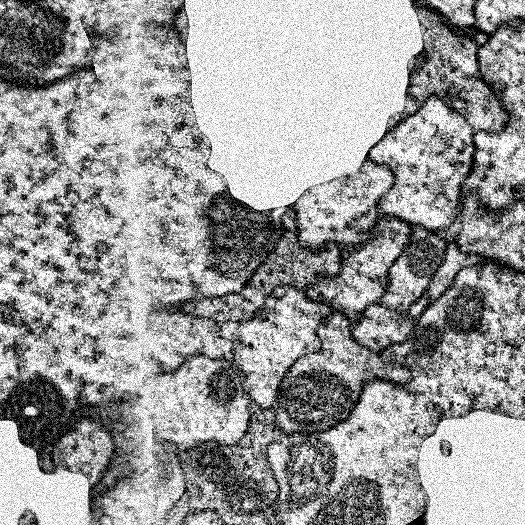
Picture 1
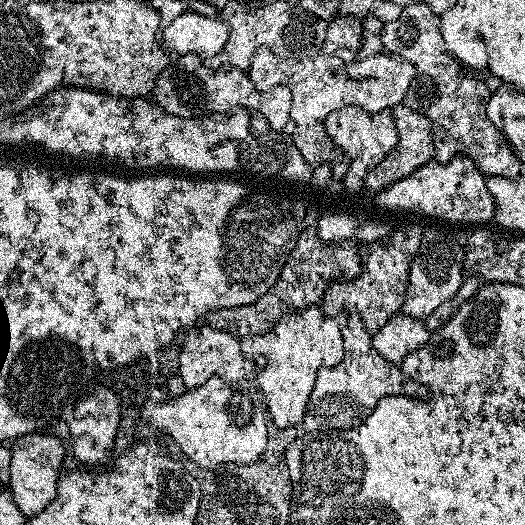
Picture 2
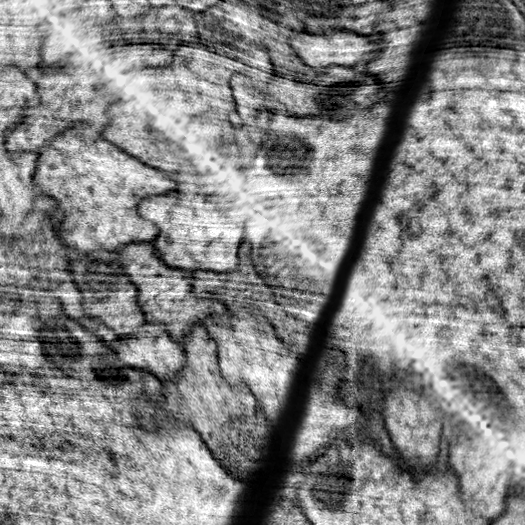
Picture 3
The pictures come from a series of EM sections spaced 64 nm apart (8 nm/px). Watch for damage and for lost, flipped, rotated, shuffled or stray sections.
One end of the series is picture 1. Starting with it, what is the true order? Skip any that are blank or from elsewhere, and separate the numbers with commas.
1, 3, 2

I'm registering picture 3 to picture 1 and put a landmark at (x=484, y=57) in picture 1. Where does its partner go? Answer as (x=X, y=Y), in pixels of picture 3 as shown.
(x=28, y=86)

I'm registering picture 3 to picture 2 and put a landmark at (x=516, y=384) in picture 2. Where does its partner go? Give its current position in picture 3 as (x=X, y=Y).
(x=36, y=411)

